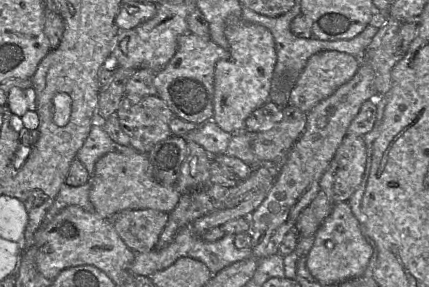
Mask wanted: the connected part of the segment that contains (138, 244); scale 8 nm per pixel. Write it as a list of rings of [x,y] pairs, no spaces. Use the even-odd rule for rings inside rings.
[[[121,210],[108,217],[108,221],[134,253],[155,249],[168,222],[168,213],[154,210]]]

